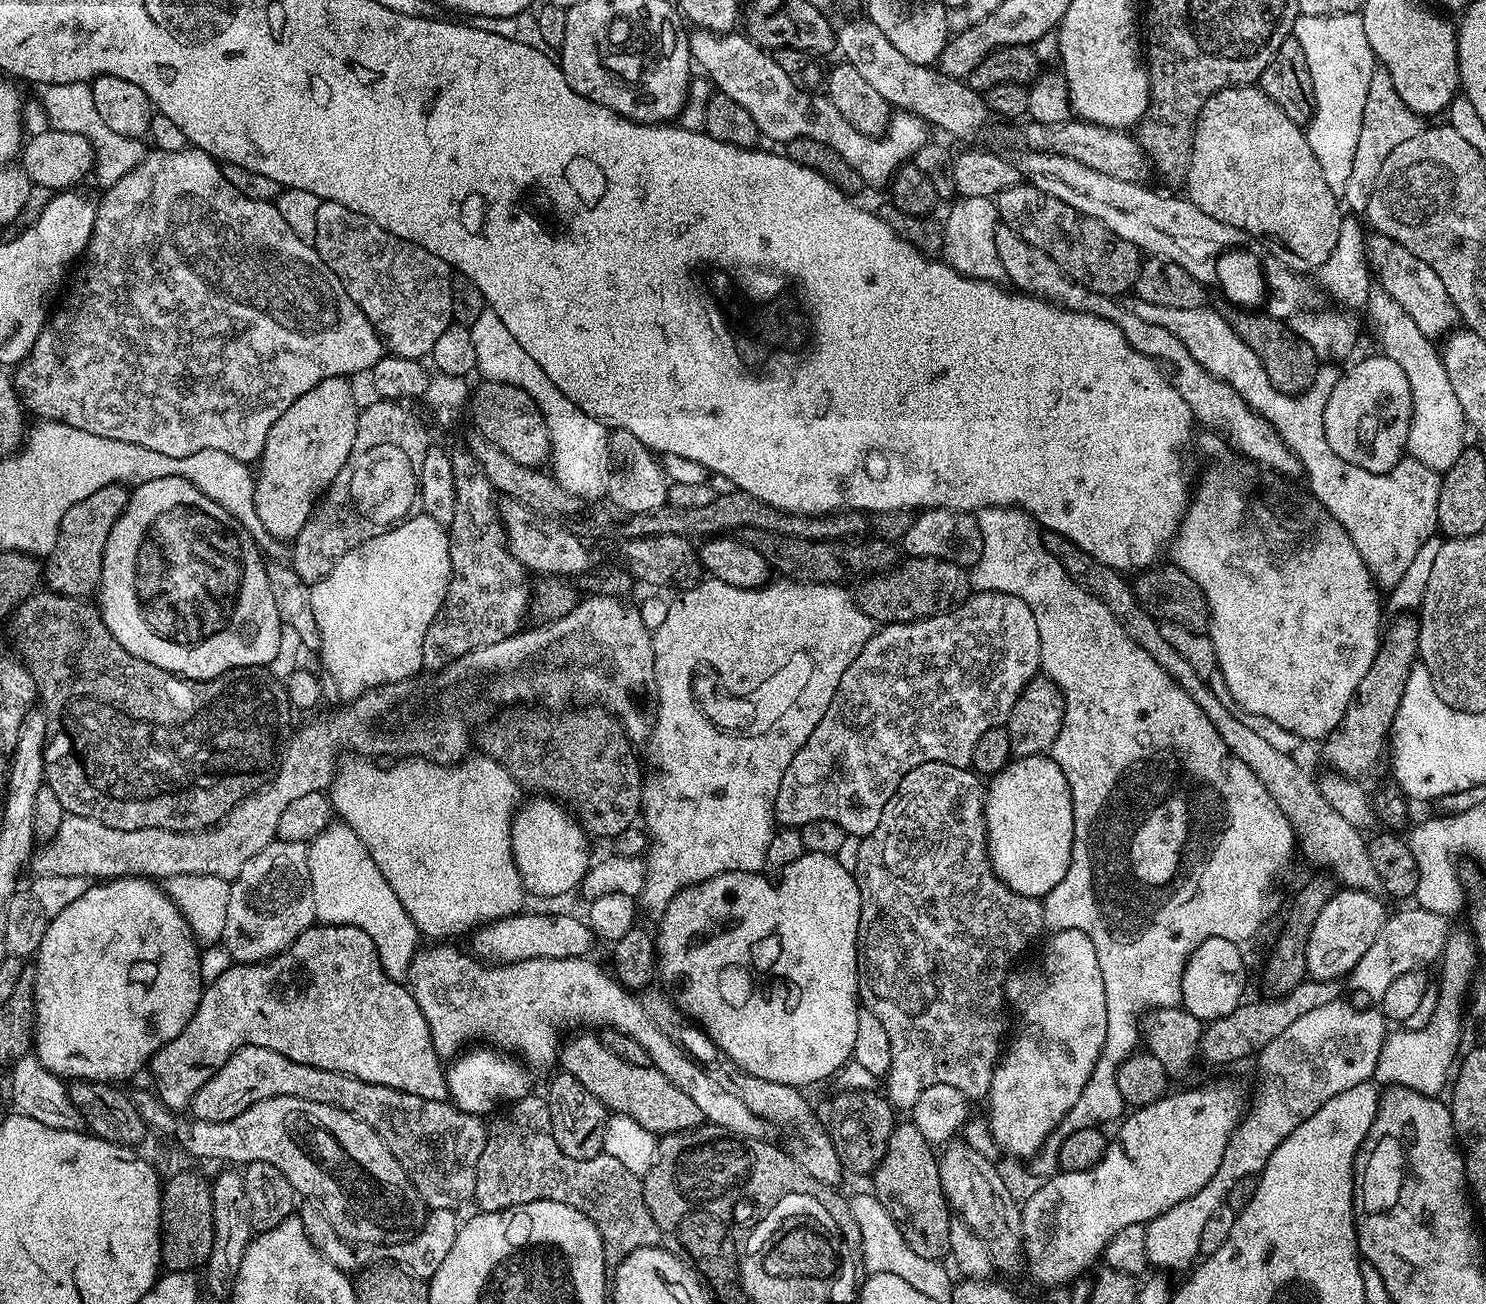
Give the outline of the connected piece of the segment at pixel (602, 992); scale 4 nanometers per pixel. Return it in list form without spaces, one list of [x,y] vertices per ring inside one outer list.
[[[436,942],[433,948],[421,947],[408,971],[410,991],[418,1002],[418,1010],[422,1010],[422,1018],[426,1018],[426,1026],[430,1026],[430,1038],[434,1042],[434,1050],[441,1058],[455,1058],[461,1055],[473,1042],[487,1042],[508,1054],[515,1054],[529,1069],[548,1068],[555,1065],[562,1047],[560,1028],[576,1028],[572,1030],[600,1030],[616,1028],[624,1035],[638,1042],[645,1048],[651,1060],[651,1067],[657,1068],[682,1094],[690,1094],[690,1099],[702,1110],[705,1121],[725,1128],[734,1136],[756,1138],[766,1128],[765,1121],[755,1116],[746,1105],[734,1094],[729,1094],[706,1074],[696,1061],[688,1057],[683,1048],[670,1042],[654,1022],[650,1022],[650,1014],[641,1006],[639,999],[631,991],[625,990],[611,975],[608,976],[592,961],[582,956],[555,960],[550,957],[538,957],[533,960],[497,963],[489,966],[479,959],[473,958],[467,951],[455,948],[452,942]]]

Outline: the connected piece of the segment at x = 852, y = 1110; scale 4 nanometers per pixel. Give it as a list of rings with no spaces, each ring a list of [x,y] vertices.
[[[865,1090],[862,1092],[845,1091],[836,1094],[832,1100],[832,1128],[830,1135],[832,1144],[841,1164],[849,1173],[866,1172],[872,1174],[883,1161],[886,1154],[887,1143],[890,1142],[892,1129],[897,1125],[894,1118],[894,1109],[879,1091]]]

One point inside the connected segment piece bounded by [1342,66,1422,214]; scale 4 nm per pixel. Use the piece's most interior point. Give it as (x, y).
(1386, 122)

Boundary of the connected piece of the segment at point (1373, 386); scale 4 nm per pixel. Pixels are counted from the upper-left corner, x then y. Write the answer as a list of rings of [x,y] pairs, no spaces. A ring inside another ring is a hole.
[[[1375,355],[1358,361],[1341,375],[1338,386],[1330,393],[1330,402],[1326,402],[1324,425],[1326,442],[1330,442],[1330,450],[1338,458],[1371,472],[1388,472],[1408,447],[1412,395],[1402,366],[1388,356]]]

